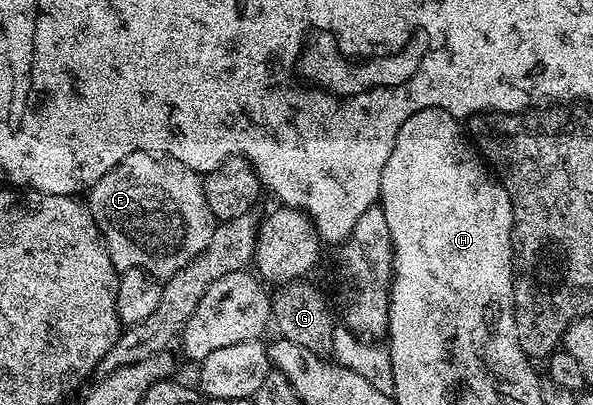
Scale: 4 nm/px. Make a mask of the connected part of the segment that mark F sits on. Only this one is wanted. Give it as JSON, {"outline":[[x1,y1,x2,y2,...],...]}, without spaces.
{"outline":[[132,153,131,155,127,155,127,159,123,159,115,167,111,167,111,171,107,171,107,175,103,175,103,179,99,179,92,185,87,193,87,204,91,215,95,219,95,223,99,227,101,237,105,241,107,251,111,255,113,266,118,271,142,269,145,273,150,273,151,276,158,279,168,279,183,267,187,267,187,263,191,259,198,257,207,247,207,243,211,243,211,235,215,228,215,218,211,207,207,207,207,195,203,191,202,174,191,171,183,163,179,163,175,159,156,153]]}

